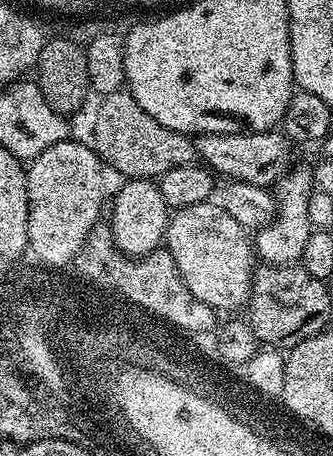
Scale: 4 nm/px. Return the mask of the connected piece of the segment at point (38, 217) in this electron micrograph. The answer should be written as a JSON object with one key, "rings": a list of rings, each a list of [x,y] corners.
{"rings":[[[73,141],[47,148],[28,163],[25,175],[30,220],[28,253],[48,268],[65,268],[72,263],[101,214],[103,163],[92,145]]]}

